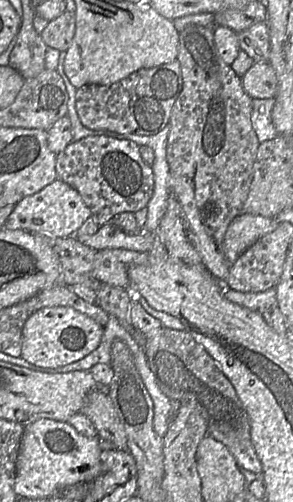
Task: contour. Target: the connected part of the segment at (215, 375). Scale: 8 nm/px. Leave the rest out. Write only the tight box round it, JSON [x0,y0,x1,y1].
[143,326,262,478]

